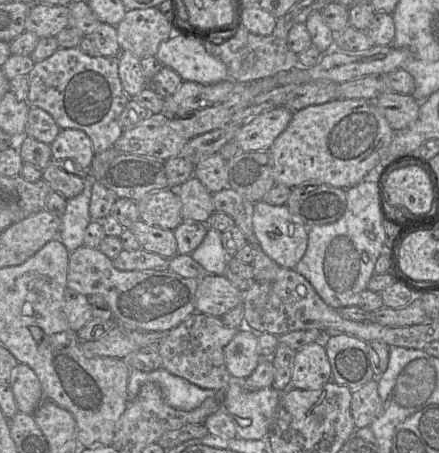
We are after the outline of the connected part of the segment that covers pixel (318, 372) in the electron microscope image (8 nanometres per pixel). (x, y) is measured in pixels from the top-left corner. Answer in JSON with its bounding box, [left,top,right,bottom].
[290,341,332,390]

